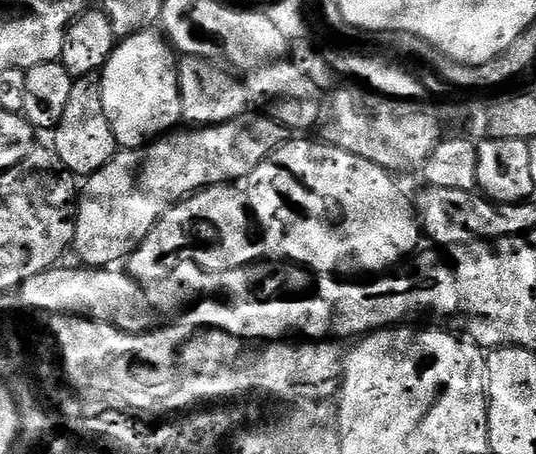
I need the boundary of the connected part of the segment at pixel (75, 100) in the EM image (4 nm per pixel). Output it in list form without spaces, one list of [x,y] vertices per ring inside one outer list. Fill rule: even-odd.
[[[88,75],[73,80],[73,91],[69,91],[69,103],[65,106],[65,115],[61,115],[61,123],[53,130],[53,148],[61,163],[71,172],[86,179],[95,173],[117,152],[115,136],[109,127],[109,119],[105,119],[105,107],[101,103],[101,87],[99,77]]]

